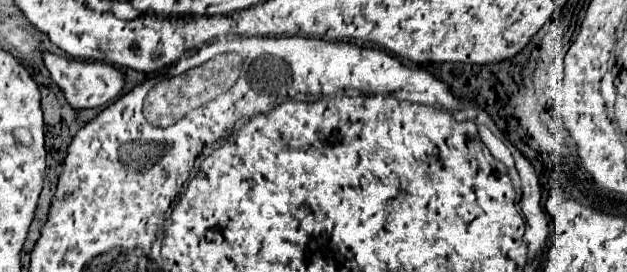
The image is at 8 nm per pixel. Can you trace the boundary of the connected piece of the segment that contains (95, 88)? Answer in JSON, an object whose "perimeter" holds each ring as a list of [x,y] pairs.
{"perimeter":[[[44,53],[44,65],[50,71],[54,83],[64,91],[66,101],[74,109],[88,109],[88,107],[104,107],[110,101],[114,101],[122,87],[124,87],[124,75],[118,67],[100,63],[100,61],[76,61],[76,59],[66,59],[58,57],[54,53]]]}

